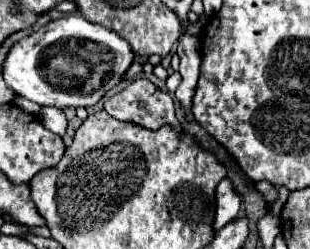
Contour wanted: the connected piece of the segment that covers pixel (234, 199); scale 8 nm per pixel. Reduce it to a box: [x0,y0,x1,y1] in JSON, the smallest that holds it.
[215,179,241,229]

